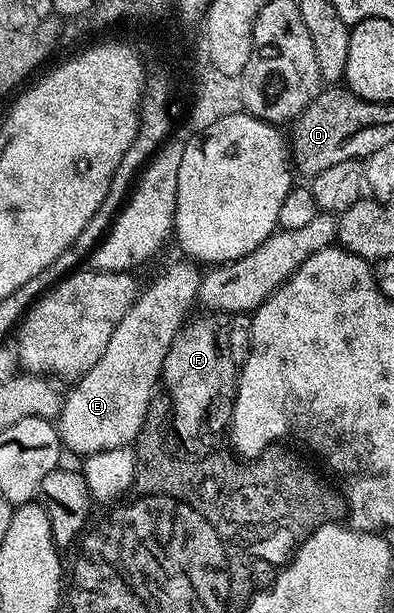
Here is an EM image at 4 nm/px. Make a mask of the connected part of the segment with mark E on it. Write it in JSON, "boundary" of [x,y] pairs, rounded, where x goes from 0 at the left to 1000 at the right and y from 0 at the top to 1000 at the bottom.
{"boundary":[[[464,427],[431,431],[368,475],[363,470],[348,480],[320,517],[310,517],[289,543],[279,543],[279,556],[259,582],[249,582],[249,595],[239,595],[239,602],[221,605],[206,618],[190,620],[185,631],[193,633],[170,639],[147,679],[152,719],[170,734],[175,729],[201,746],[221,746],[251,736],[299,736],[343,724],[363,682],[371,680],[371,664],[409,623],[421,576],[480,519],[477,504],[508,480],[510,437],[495,427]]]}

